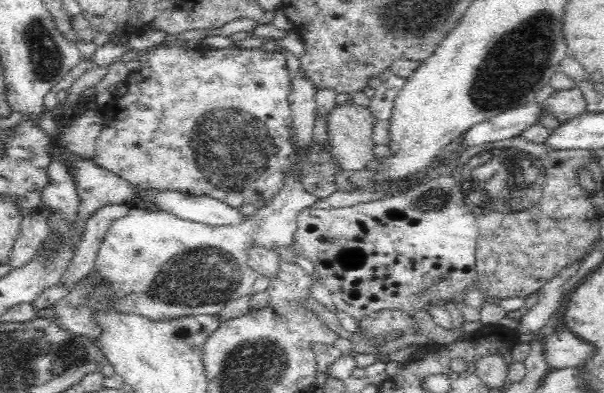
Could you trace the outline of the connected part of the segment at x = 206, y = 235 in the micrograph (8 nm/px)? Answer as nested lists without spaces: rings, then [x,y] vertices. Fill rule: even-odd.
[[[292,172],[292,175],[285,180],[286,184],[282,184],[282,190],[272,200],[261,206],[256,214],[243,217],[238,224],[212,226],[182,220],[164,211],[139,209],[132,205],[122,218],[115,220],[109,226],[98,249],[92,273],[99,273],[103,280],[110,280],[111,284],[115,284],[115,288],[118,288],[115,304],[118,304],[124,312],[150,316],[156,321],[165,320],[165,317],[205,313],[218,315],[228,302],[238,300],[252,292],[252,285],[258,275],[248,264],[248,255],[246,255],[248,246],[253,242],[270,249],[290,247],[297,230],[297,214],[304,207],[316,202],[316,196],[302,189],[302,174]]]

